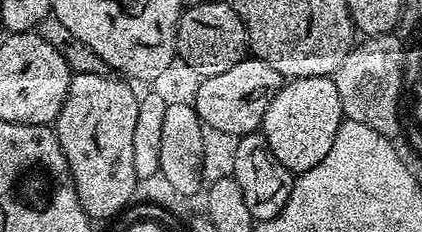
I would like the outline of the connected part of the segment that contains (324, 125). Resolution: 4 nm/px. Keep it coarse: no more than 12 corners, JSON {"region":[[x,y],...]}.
{"region":[[332,76],[282,83],[260,131],[300,174],[327,158],[344,119]]}

